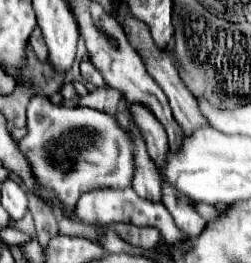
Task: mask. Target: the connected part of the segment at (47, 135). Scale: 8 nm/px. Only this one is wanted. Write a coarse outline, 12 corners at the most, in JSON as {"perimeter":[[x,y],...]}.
{"perimeter":[[35,95],[19,149],[45,205],[125,189],[133,139],[115,115]]}

